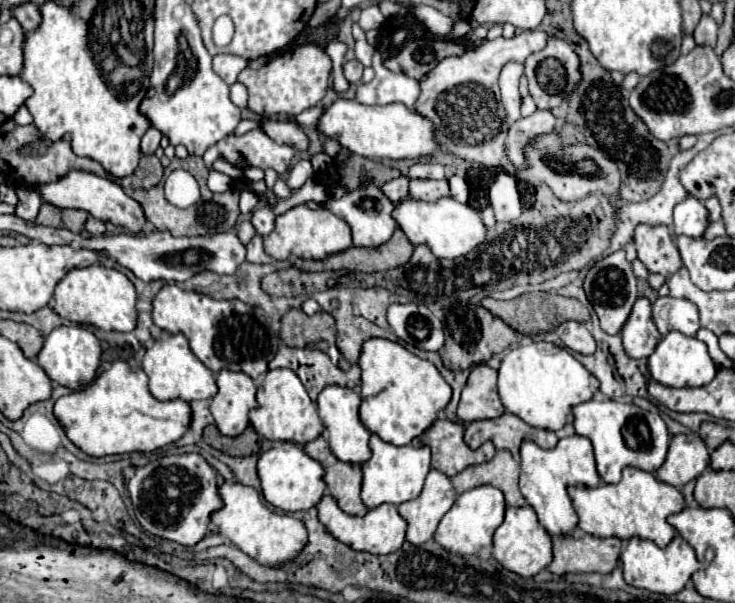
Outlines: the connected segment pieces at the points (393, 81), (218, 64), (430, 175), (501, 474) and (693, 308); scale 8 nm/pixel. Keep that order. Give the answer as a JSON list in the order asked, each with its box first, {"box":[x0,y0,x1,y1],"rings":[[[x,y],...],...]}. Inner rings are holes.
[{"box":[355,30,419,107],"rings":[[[370,30],[365,33],[367,42],[374,47],[372,67],[375,77],[369,83],[359,83],[355,89],[355,101],[363,105],[387,105],[387,103],[403,103],[413,107],[419,97],[419,83],[401,73],[393,73],[383,67],[383,60],[378,51],[378,31]]]},{"box":[213,55,247,85],"rings":[[[215,55],[213,57],[213,71],[227,81],[229,85],[237,81],[239,73],[247,67],[247,61],[237,57],[237,55]]]},{"box":[407,161,445,179],"rings":[[[429,161],[429,163],[411,165],[407,177],[415,177],[415,179],[445,179],[445,173],[443,173],[443,165]]]},{"box":[451,451,525,507],"rings":[[[497,451],[491,461],[483,465],[471,465],[451,481],[457,493],[465,493],[479,485],[493,485],[503,491],[509,507],[525,505],[525,499],[519,493],[519,463],[509,451]]]},{"box":[653,297,699,335],"rings":[[[659,297],[653,303],[653,321],[661,335],[671,331],[681,331],[683,335],[695,335],[699,325],[699,309],[695,303],[687,299],[675,297]]]}]

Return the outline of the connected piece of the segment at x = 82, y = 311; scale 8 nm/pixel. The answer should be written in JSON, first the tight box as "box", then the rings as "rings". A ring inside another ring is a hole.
{"box":[53,265,137,333],"rings":[[[89,265],[81,269],[71,269],[55,287],[53,311],[75,323],[95,325],[103,331],[123,331],[129,333],[135,329],[137,311],[135,311],[135,287],[133,283],[117,269],[105,269],[101,265]]]}

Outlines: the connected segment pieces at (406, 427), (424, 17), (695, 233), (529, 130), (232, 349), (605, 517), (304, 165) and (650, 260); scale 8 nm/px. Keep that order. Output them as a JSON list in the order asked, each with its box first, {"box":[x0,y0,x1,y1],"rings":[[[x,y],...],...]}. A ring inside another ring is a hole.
[{"box":[359,339,451,445],"rings":[[[389,339],[367,341],[359,357],[359,367],[361,367],[361,409],[359,409],[361,421],[371,433],[379,435],[383,441],[389,441],[393,445],[409,445],[415,437],[423,435],[451,401],[451,387],[447,385],[447,381],[443,381],[443,377],[439,377],[435,365],[409,353],[403,345],[395,341]]]},{"box":[413,5,455,37],"rings":[[[419,5],[413,9],[413,15],[419,17],[427,29],[437,35],[437,37],[449,37],[451,35],[451,29],[455,27],[455,21],[449,17],[449,15],[443,15],[439,13],[437,9],[433,7],[427,7],[427,5]]]},{"box":[673,197,711,237],"rings":[[[687,197],[683,203],[679,203],[673,211],[673,221],[675,233],[689,237],[701,237],[703,231],[711,227],[709,211],[697,197]]]},{"box":[507,111,557,169],"rings":[[[535,111],[533,115],[519,119],[511,125],[507,137],[507,157],[517,169],[527,169],[527,147],[539,135],[553,133],[557,129],[557,117],[551,111]]]},{"box":[153,285,279,379],"rings":[[[165,285],[153,301],[153,323],[169,333],[183,333],[189,339],[193,355],[213,373],[219,373],[221,369],[229,371],[241,371],[249,377],[257,379],[263,373],[267,373],[269,361],[275,357],[279,347],[279,335],[273,331],[265,319],[259,319],[255,309],[249,305],[243,305],[241,301],[215,301],[207,295],[195,293],[195,291],[183,291],[177,285]]]},{"box":[569,467,685,547],"rings":[[[625,467],[617,485],[601,483],[599,487],[571,487],[569,497],[579,515],[579,529],[597,537],[631,539],[641,537],[667,547],[675,537],[675,527],[667,523],[667,517],[685,509],[685,497],[681,489],[659,481],[653,473],[637,467]]]},{"box":[287,159,313,189],"rings":[[[301,159],[297,161],[291,171],[289,171],[289,179],[287,179],[287,185],[293,187],[293,189],[299,189],[309,177],[313,175],[313,167],[311,167],[311,161],[309,159]]]},{"box":[635,225,681,277],"rings":[[[639,225],[635,229],[635,247],[641,263],[653,273],[671,277],[681,267],[679,251],[675,249],[669,229],[663,225]]]}]

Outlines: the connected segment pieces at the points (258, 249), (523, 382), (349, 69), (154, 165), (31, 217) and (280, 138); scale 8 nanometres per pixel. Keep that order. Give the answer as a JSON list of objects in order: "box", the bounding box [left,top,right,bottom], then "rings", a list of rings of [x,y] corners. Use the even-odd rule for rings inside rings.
[{"box":[247,235,273,263],"rings":[[[255,235],[251,239],[251,243],[247,245],[247,261],[251,263],[271,263],[273,259],[263,251],[263,239],[259,235]]]},{"box":[499,341,599,431],"rings":[[[533,341],[511,347],[503,353],[499,367],[499,397],[503,407],[527,425],[559,431],[575,421],[573,407],[591,401],[599,389],[597,377],[577,361],[569,349],[547,341]]]},{"box":[343,59,363,83],"rings":[[[357,59],[347,61],[347,63],[343,65],[343,73],[345,73],[345,79],[347,79],[349,83],[359,83],[359,81],[361,81],[361,75],[363,75],[363,65],[361,65]]]},{"box":[113,155,163,191],"rings":[[[149,155],[149,157],[141,157],[141,163],[133,175],[113,181],[125,191],[129,191],[129,189],[151,189],[161,181],[161,177],[163,177],[163,167],[159,159],[155,155]]]},{"box":[15,185,43,221],"rings":[[[21,185],[21,187],[17,187],[17,195],[19,195],[19,203],[15,207],[15,215],[19,215],[25,221],[35,221],[39,209],[43,205],[41,197],[37,195],[37,191],[31,189],[31,187]]]},{"box":[263,119,309,151],"rings":[[[271,119],[271,121],[267,121],[267,125],[263,125],[263,131],[279,145],[291,145],[297,151],[307,151],[307,147],[309,147],[309,137],[295,123]]]}]

